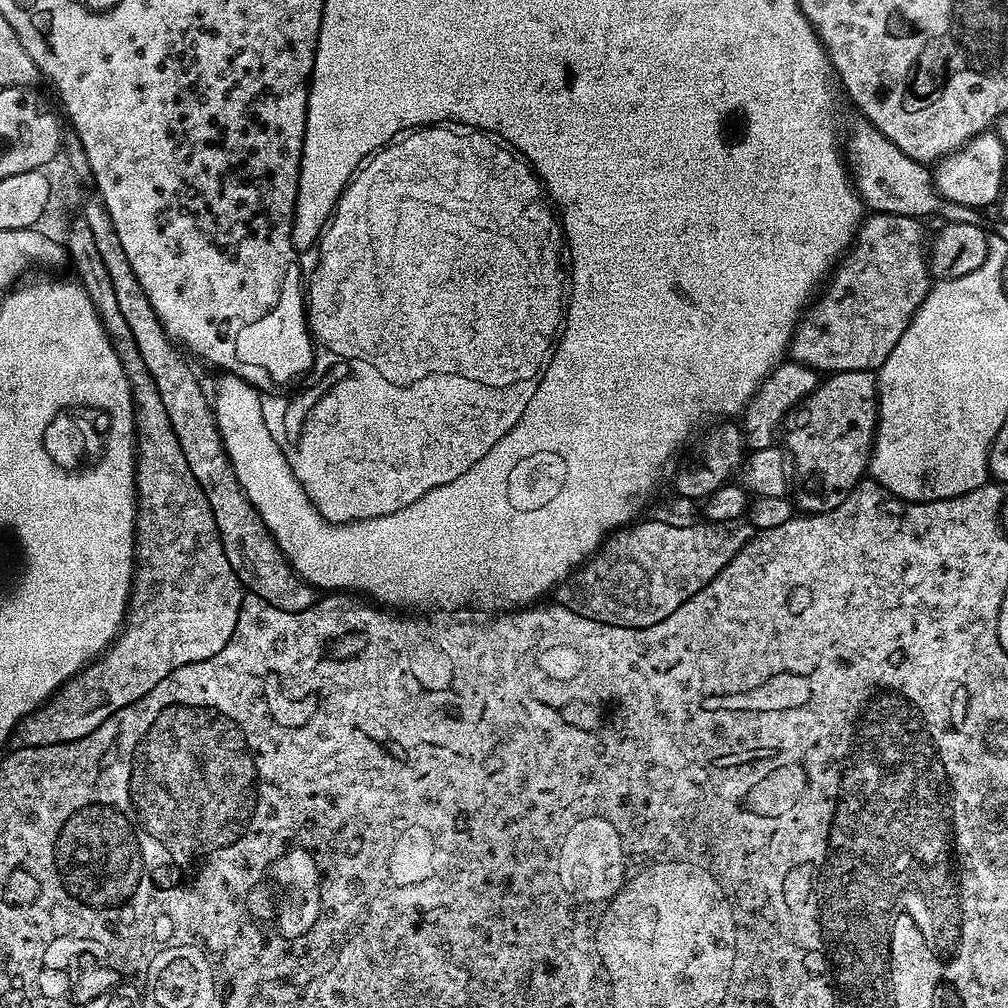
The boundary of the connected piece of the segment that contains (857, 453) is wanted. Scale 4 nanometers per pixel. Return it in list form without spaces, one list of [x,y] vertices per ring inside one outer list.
[[[871,371],[833,372],[821,379],[806,399],[792,409],[786,420],[786,447],[793,456],[800,493],[794,504],[801,513],[829,512],[865,479],[876,437],[876,376]]]

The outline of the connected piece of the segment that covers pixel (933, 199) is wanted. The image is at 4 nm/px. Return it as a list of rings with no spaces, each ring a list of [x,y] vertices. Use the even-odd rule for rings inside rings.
[[[859,121],[850,140],[846,142],[846,156],[851,166],[852,181],[860,199],[867,209],[875,212],[898,214],[902,217],[923,219],[924,216],[938,214],[943,223],[965,222],[981,225],[983,213],[965,201],[944,197],[937,191],[935,179],[927,165],[903,154],[898,146],[877,131],[867,121]]]

